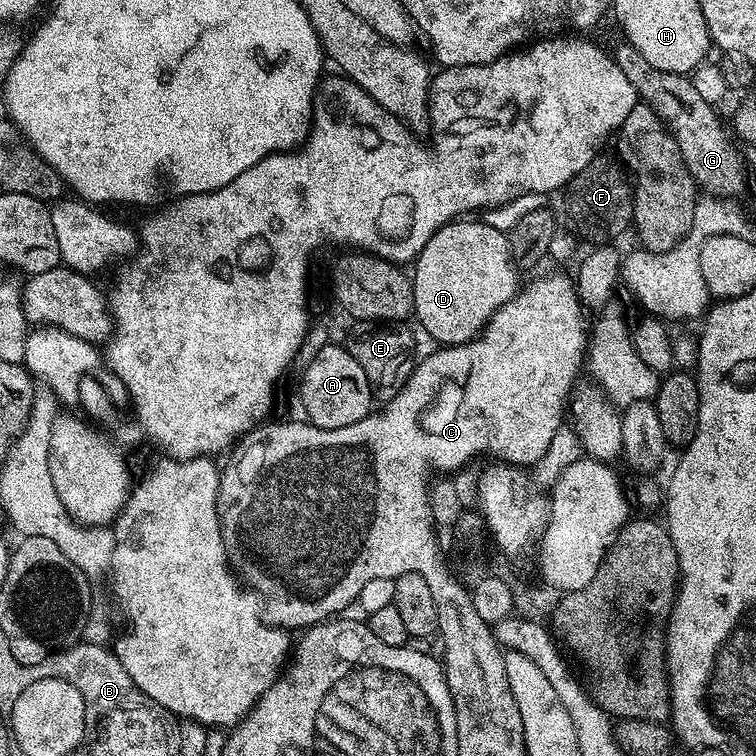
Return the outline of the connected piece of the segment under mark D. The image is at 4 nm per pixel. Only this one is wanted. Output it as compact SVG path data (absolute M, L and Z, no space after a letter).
M461 218L444 224L431 236L430 241L422 248L419 255L414 261L415 270L412 270L412 285L414 286L415 310L414 316L417 323L420 323L428 332L434 336L439 345L447 346L449 344L467 344L473 337L479 335L481 329L485 327L489 318L497 312L508 300L511 300L518 290L518 283L516 284L517 271L511 261L509 254L508 239L503 229L498 230L494 225L486 222L478 222L476 218Z

